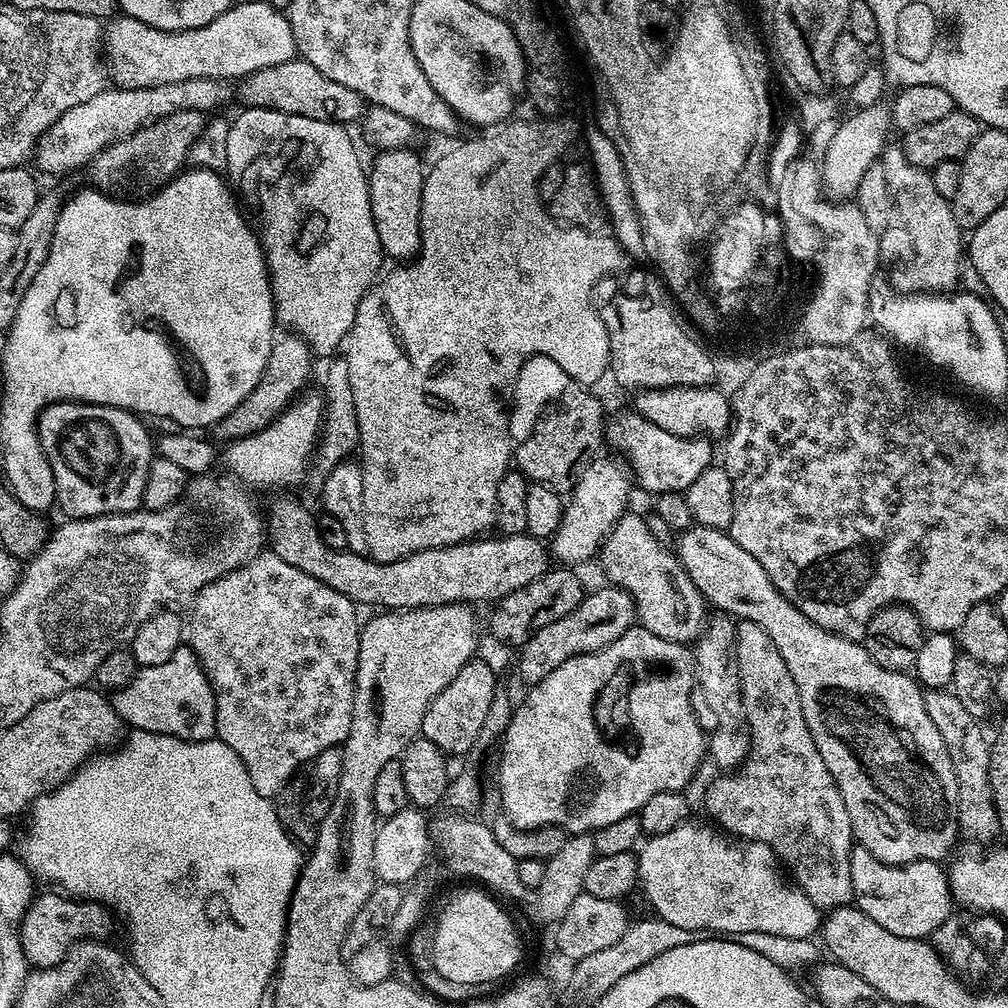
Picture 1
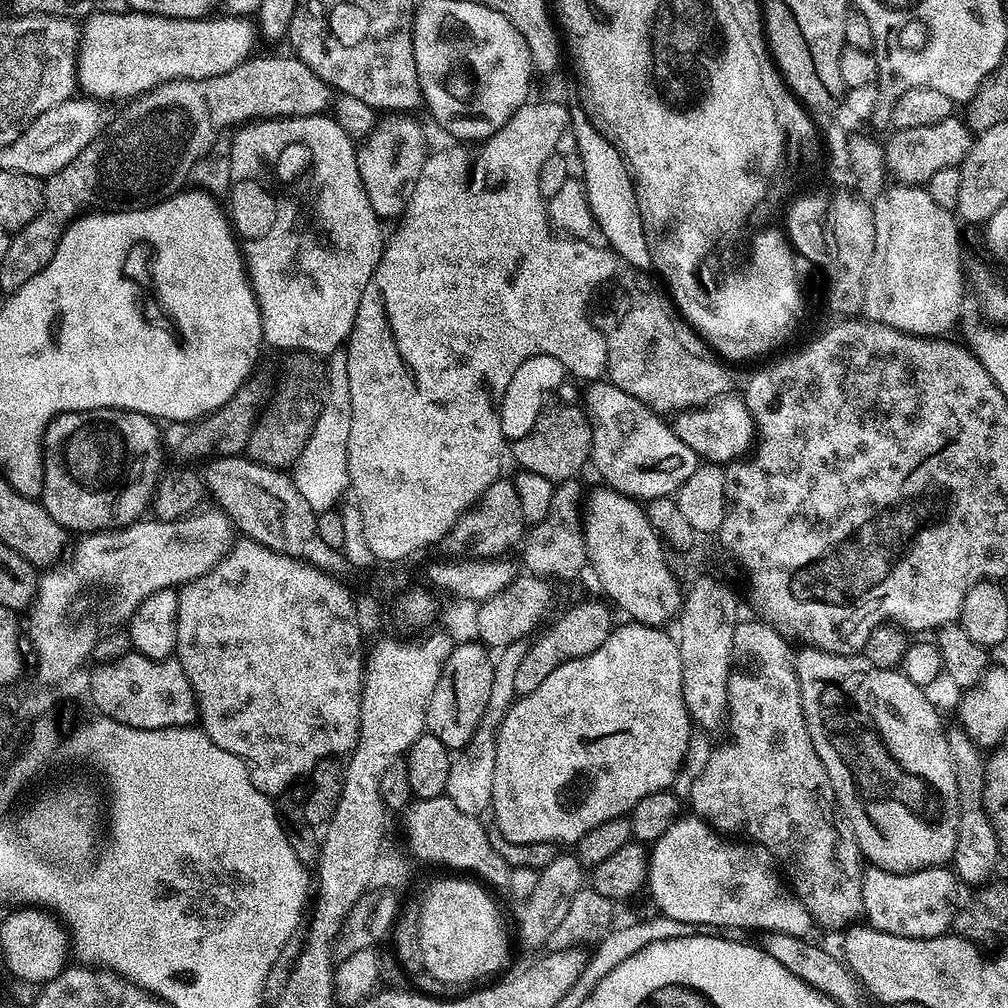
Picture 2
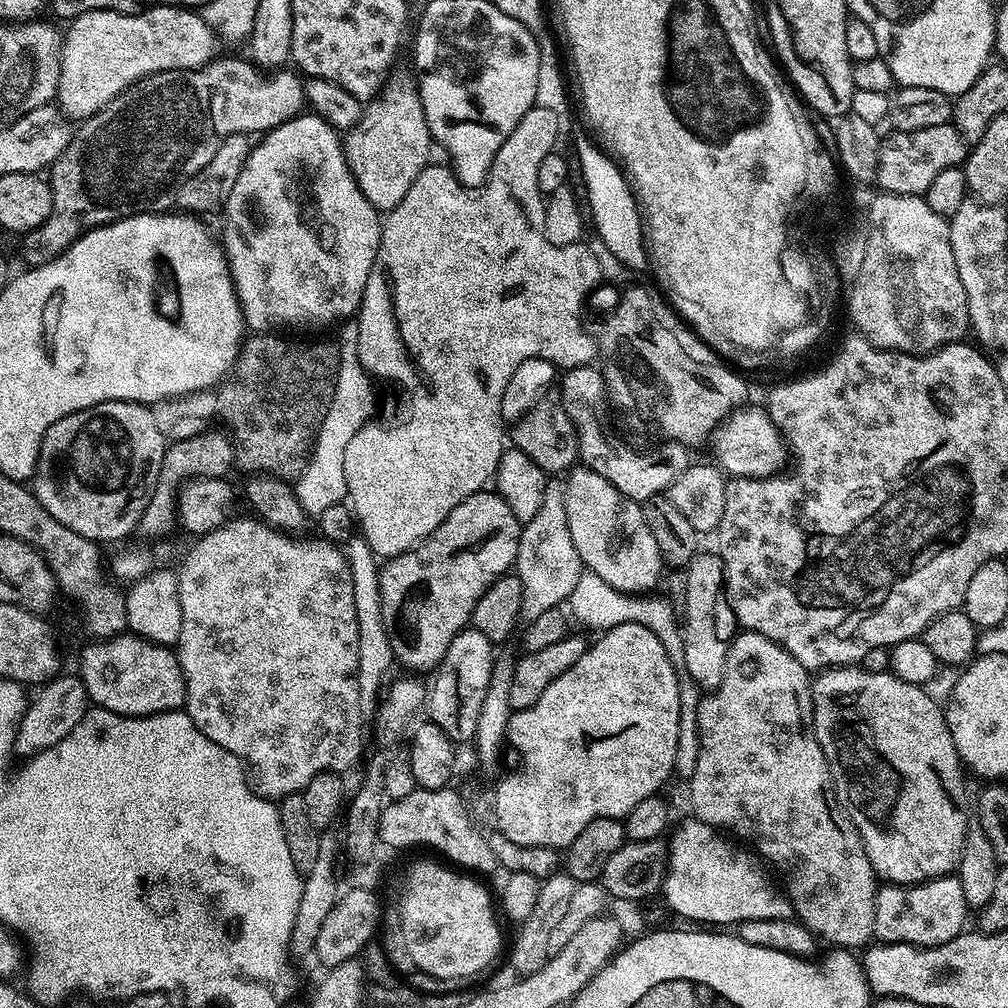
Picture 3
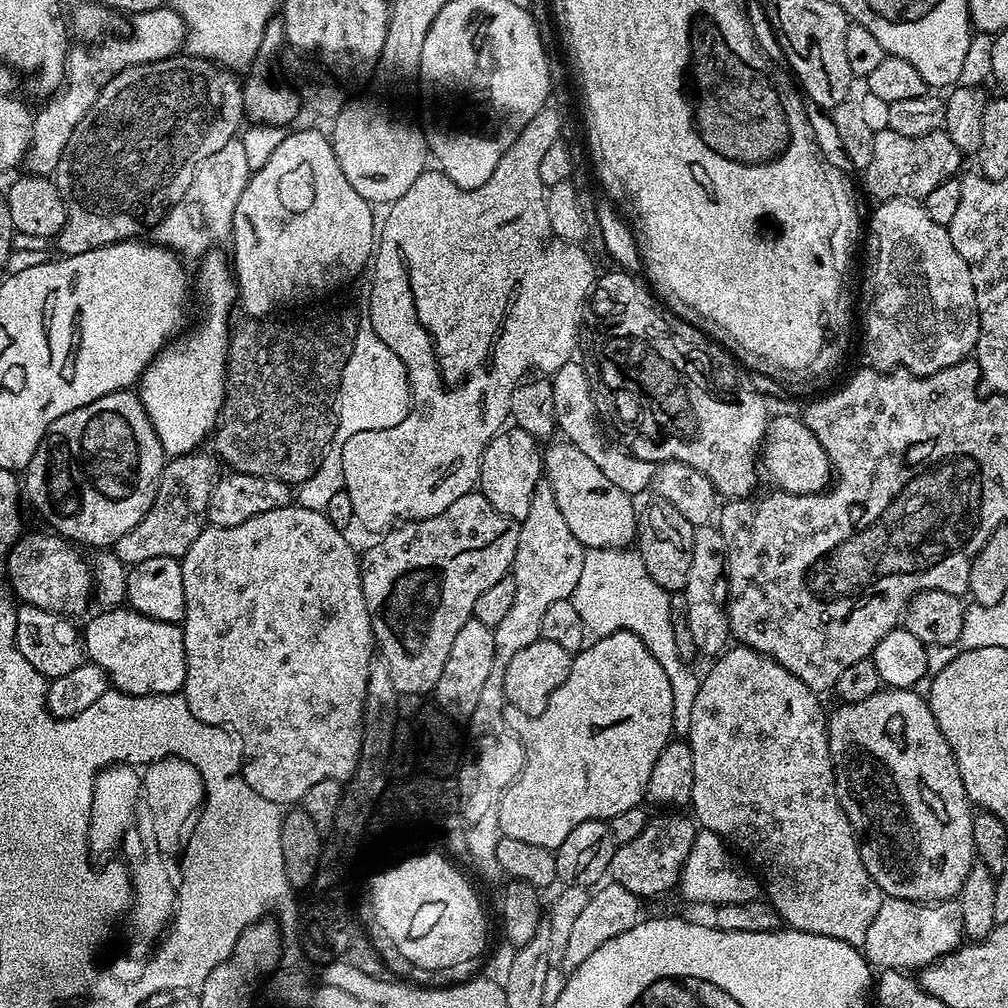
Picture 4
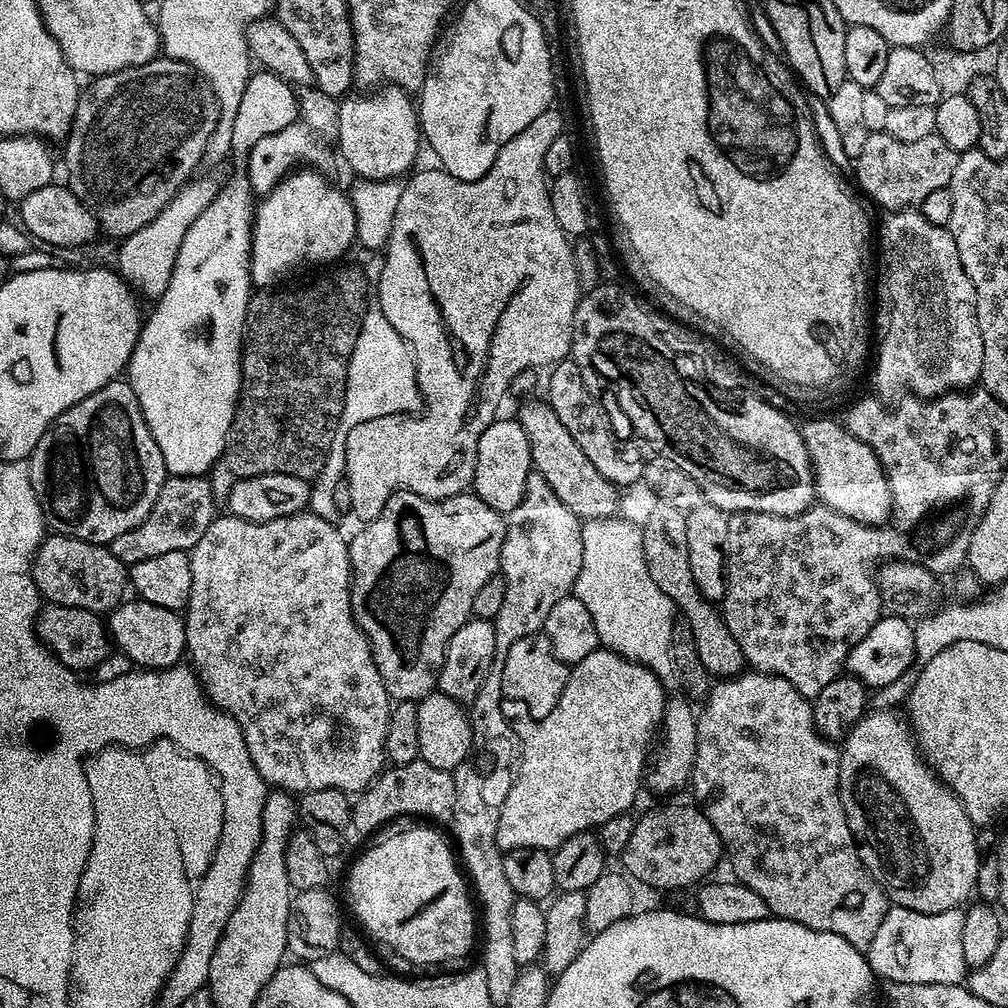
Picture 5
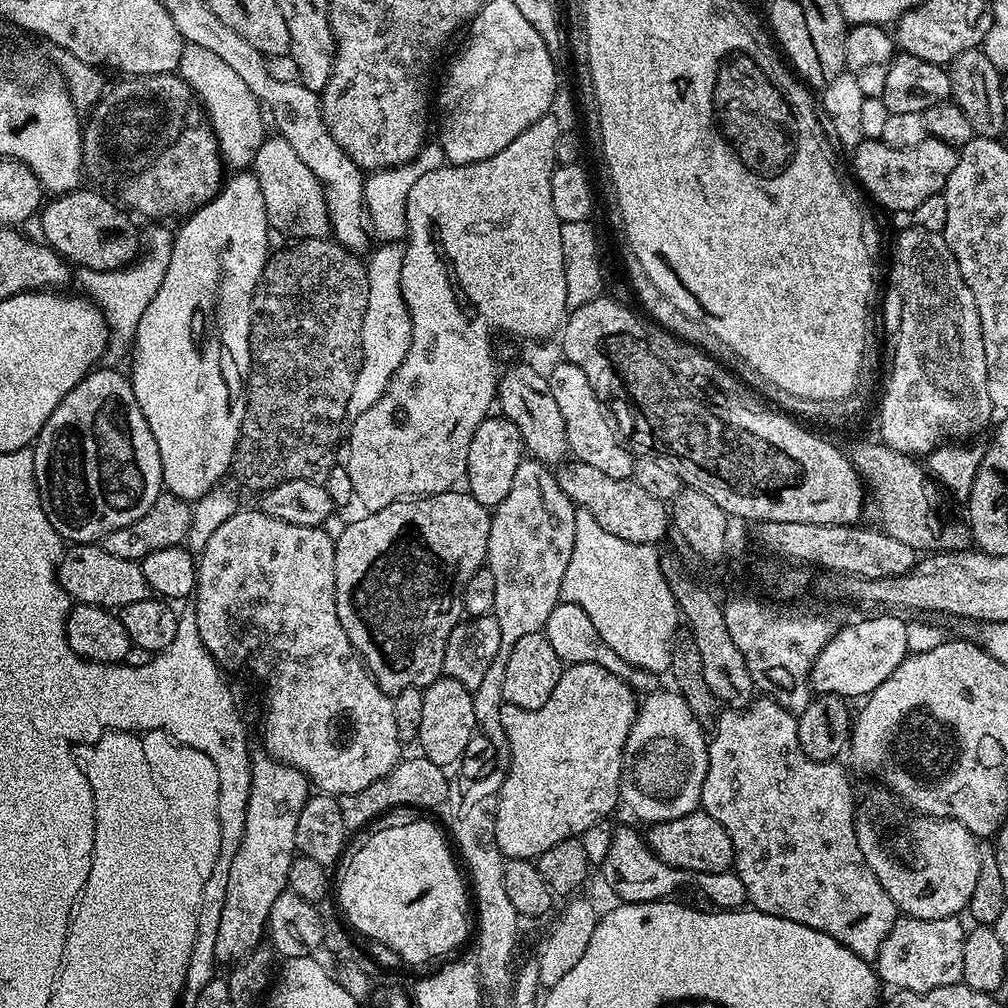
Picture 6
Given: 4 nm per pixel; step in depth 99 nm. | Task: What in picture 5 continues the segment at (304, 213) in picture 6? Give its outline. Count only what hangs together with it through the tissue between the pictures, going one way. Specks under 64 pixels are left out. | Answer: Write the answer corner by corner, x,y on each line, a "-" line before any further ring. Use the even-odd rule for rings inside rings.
328,116
324,124
314,124
305,118
298,118
290,124
278,130
276,134
263,137
261,141
256,142
248,152
248,158
244,166
247,167
246,175
251,182
252,191
260,196
268,194
278,181
285,176
297,165
295,164
300,156
307,158
307,163
313,165
318,172
332,178
340,167
338,152
338,126
334,116

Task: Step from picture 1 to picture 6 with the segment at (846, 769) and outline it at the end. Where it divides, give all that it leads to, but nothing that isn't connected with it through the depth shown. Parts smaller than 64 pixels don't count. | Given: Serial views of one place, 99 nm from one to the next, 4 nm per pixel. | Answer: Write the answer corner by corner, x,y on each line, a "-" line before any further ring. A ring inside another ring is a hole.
883,786
875,787
866,789
856,806
856,837
862,858
870,870
874,870
878,882
882,882
886,894
894,898
903,915
923,920
960,916
967,909
970,894
974,894
974,886
978,883
982,848
976,845
979,844
977,837
957,820
939,820
936,816
922,816
911,810
888,812
892,808
893,793

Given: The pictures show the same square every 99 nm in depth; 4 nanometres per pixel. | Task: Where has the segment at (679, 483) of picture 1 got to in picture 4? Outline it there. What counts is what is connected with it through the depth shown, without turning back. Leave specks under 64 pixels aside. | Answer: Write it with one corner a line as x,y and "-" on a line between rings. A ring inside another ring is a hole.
573,358
566,362
566,366
558,366
556,372
551,373
552,394
554,396
554,418
559,435
569,444
578,446
614,486
618,486
629,496
639,497
639,492
648,492
652,486
652,479
656,473
656,464
651,460
640,460
631,451
619,452
608,445
604,432
600,429
600,420
596,417
596,404
592,401
592,384
588,381
588,372
579,364
579,359

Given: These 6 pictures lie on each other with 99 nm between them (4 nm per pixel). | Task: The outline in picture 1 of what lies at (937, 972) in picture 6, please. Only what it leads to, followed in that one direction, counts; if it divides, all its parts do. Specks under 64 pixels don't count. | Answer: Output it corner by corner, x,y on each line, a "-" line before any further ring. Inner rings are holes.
859,846
853,847
850,854
850,882
852,883
852,899
855,907
862,909
882,930
890,930
890,934
898,934
902,938
923,940
931,937
953,915
954,901
952,889
948,887
948,875
945,869
934,860
919,860
909,864
883,864
870,854
870,850

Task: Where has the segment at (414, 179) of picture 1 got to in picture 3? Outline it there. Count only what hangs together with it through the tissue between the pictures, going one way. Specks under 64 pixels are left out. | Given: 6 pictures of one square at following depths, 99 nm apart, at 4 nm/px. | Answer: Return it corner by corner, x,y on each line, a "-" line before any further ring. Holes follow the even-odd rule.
393,67
375,100
367,101
360,120
343,137
344,157
364,197
377,210
391,210
406,198
414,178
430,163
434,141
420,97
420,86
413,69

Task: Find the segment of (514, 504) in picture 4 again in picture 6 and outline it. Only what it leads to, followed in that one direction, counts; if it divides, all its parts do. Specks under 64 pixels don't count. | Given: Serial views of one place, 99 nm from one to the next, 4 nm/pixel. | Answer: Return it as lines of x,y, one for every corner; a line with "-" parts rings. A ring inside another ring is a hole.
503,414
489,415
478,430
474,430
474,438
470,438
466,491
484,508
494,510
502,498
506,498
510,485
514,483
514,474
525,456
526,449
518,426
514,426
514,422
507,420

